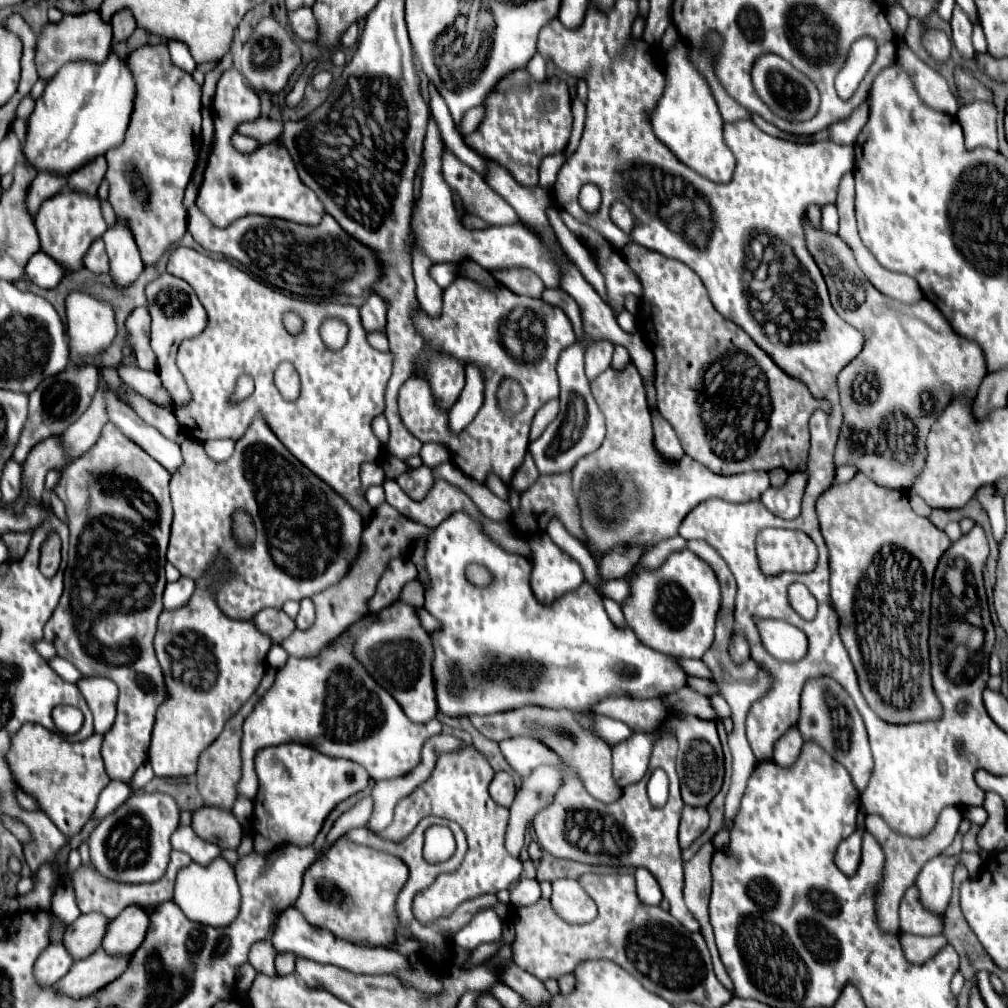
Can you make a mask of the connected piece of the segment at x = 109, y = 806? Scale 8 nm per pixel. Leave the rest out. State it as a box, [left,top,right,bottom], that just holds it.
[94,781,132,819]

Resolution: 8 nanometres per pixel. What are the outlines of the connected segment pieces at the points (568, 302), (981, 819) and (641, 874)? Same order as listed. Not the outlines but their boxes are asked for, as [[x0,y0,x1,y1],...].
[[542,289,584,339],[964,807,988,825],[636,869,662,905]]

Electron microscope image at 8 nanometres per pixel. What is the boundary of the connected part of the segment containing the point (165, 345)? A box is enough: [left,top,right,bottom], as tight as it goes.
[146,273,208,407]

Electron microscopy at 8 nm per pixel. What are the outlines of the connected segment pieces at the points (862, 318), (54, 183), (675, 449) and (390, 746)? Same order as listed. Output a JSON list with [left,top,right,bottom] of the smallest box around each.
[[804,172,988,489],[26,173,66,215],[652,411,684,461],[238,633,442,799]]

